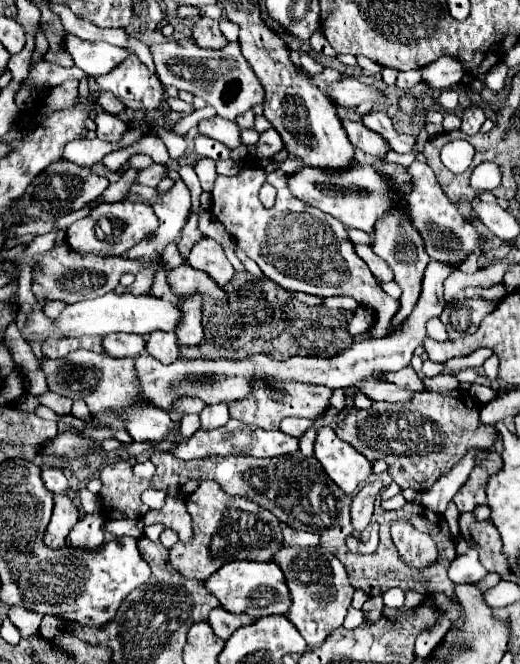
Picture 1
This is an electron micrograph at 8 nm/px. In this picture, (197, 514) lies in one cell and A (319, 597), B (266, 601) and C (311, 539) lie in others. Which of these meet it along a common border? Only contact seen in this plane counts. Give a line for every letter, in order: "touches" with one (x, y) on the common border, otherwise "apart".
A: touches (276, 552)
B: touches (235, 561)
C: touches (281, 535)

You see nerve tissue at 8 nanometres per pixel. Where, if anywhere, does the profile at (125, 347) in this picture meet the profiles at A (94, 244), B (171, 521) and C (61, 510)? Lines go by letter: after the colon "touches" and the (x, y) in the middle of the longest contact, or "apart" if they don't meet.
A: apart
B: apart
C: apart

